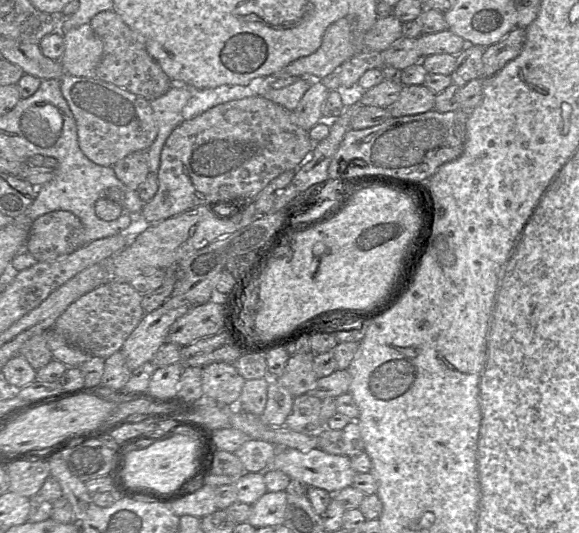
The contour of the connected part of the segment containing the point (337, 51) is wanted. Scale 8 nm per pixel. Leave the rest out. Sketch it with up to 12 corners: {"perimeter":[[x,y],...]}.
{"perimeter":[[346,17],[324,32],[312,54],[275,77],[324,78],[354,55]]}

